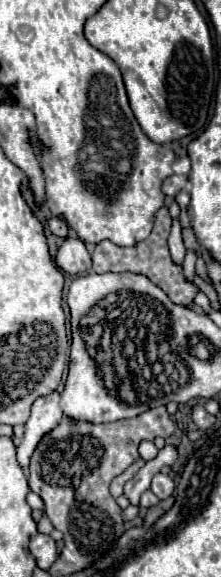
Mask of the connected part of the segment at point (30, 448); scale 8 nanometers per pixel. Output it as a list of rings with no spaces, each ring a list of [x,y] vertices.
[[[53,391],[49,395],[43,395],[33,403],[31,417],[25,423],[25,437],[23,437],[21,445],[17,447],[17,461],[21,463],[25,473],[27,473],[27,467],[29,467],[29,457],[35,451],[39,439],[45,433],[49,433],[53,427],[57,427],[61,417],[63,417],[63,413],[61,413],[57,391]]]

